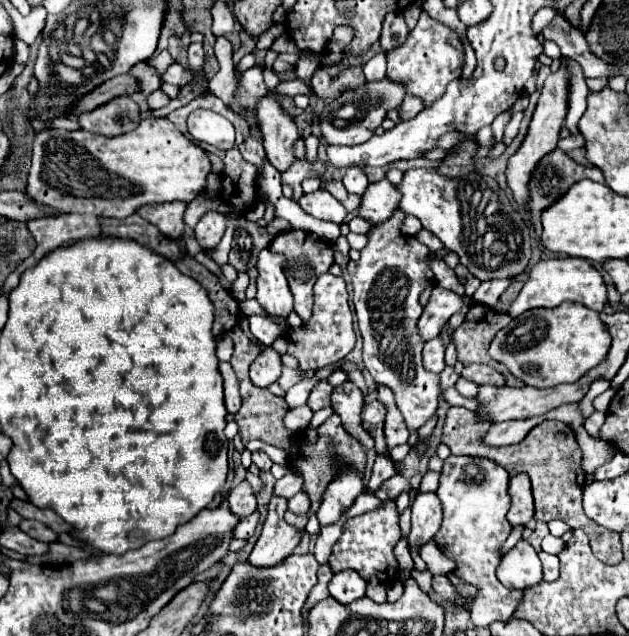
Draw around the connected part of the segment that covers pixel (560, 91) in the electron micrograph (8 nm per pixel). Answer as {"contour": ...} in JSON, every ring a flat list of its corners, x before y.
{"contour":[[564,61,560,63,560,69,556,73,550,73,550,77,546,79,544,87,542,87,542,95,540,95,540,101,536,105,536,111,534,111,534,117,532,117,532,123,530,123,530,129,528,129,528,135,522,143,522,147,516,151,514,157,510,157,508,161,508,169,506,169,506,177,508,177,508,187,512,189,514,193,514,199,518,205,522,205,526,209,526,199,528,199,528,179,530,179,530,173,532,169,536,167,536,163,546,155,550,153,558,139,560,139,560,129,564,127,564,119,566,119,566,113,568,113,568,87,570,87,570,77,568,77,568,71,564,69]]}

